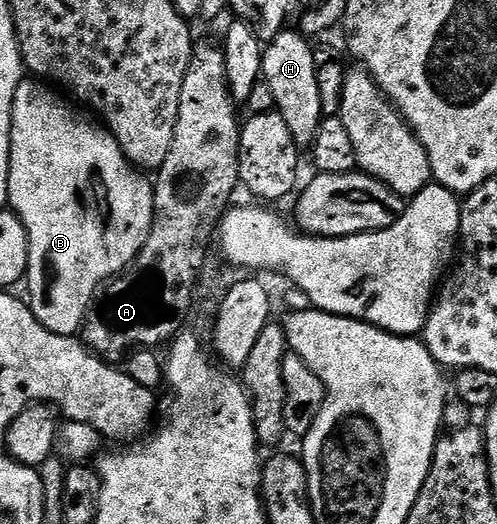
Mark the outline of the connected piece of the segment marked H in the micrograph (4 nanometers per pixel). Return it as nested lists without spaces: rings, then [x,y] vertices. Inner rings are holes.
[[[285,31],[267,42],[262,80],[270,87],[276,104],[275,112],[280,113],[282,119],[286,119],[286,127],[290,127],[290,135],[294,135],[296,146],[310,147],[325,116],[322,111],[322,98],[318,95],[316,54],[313,46],[308,46],[309,38],[296,33]]]

